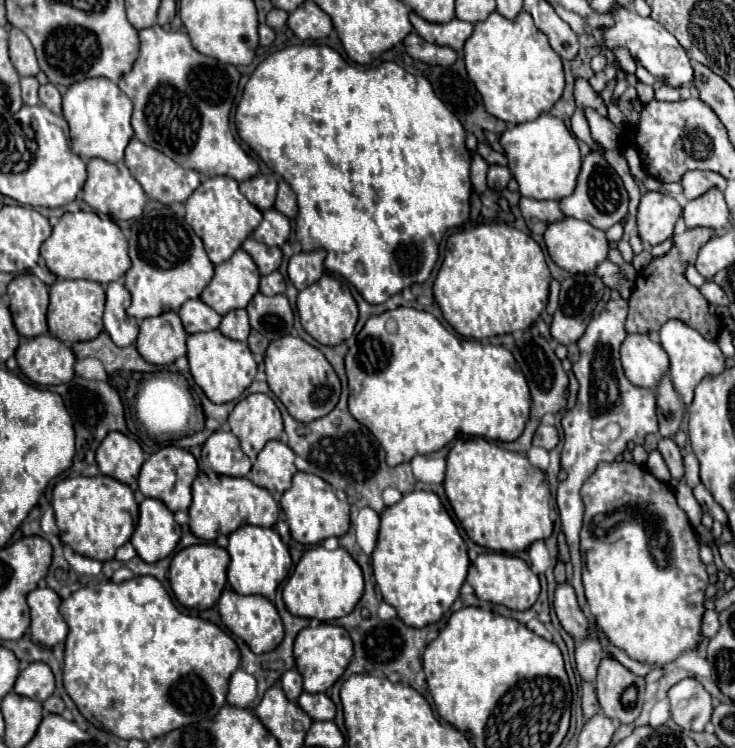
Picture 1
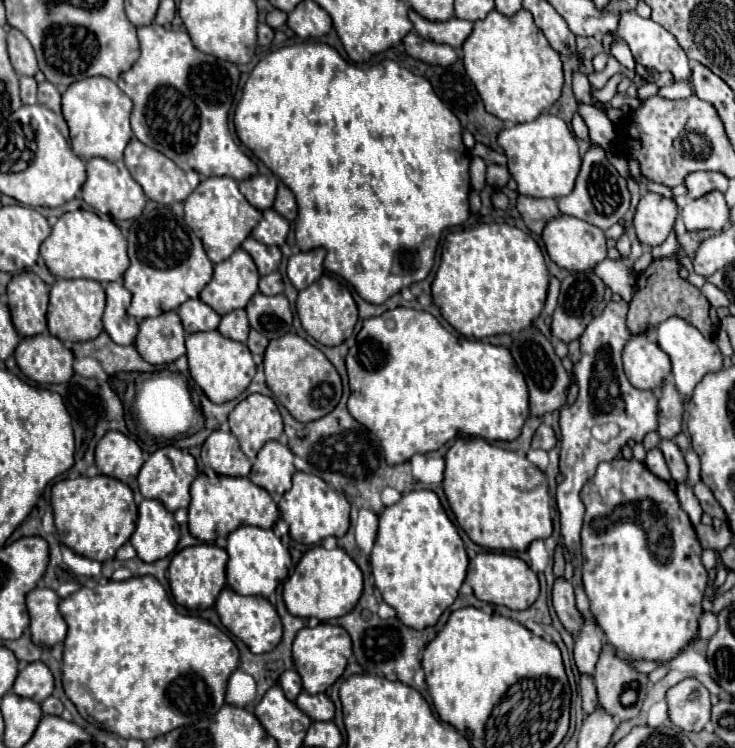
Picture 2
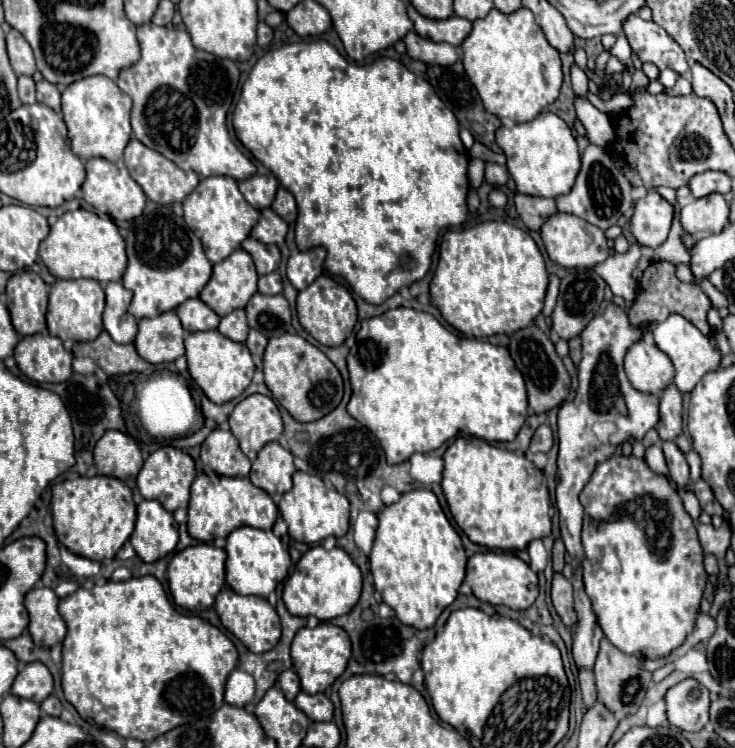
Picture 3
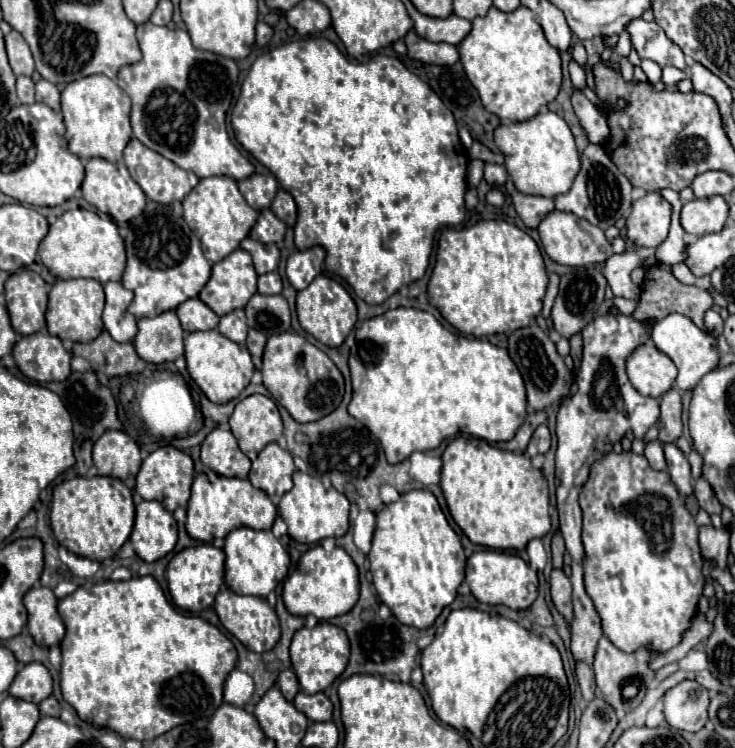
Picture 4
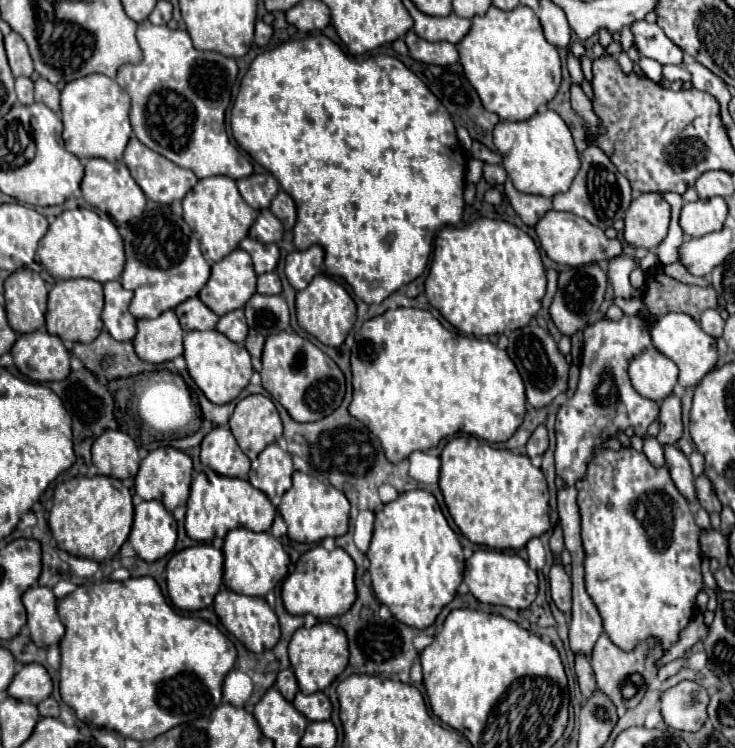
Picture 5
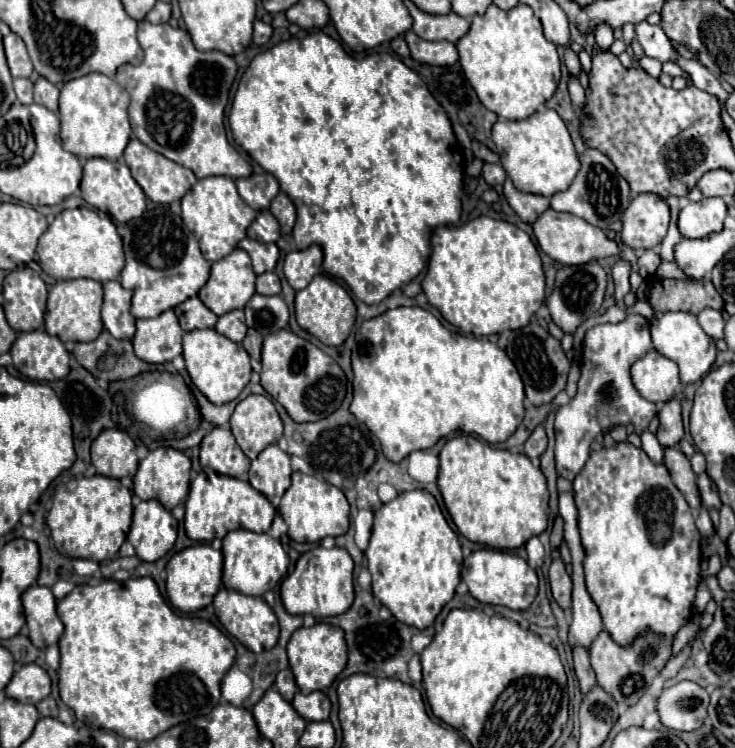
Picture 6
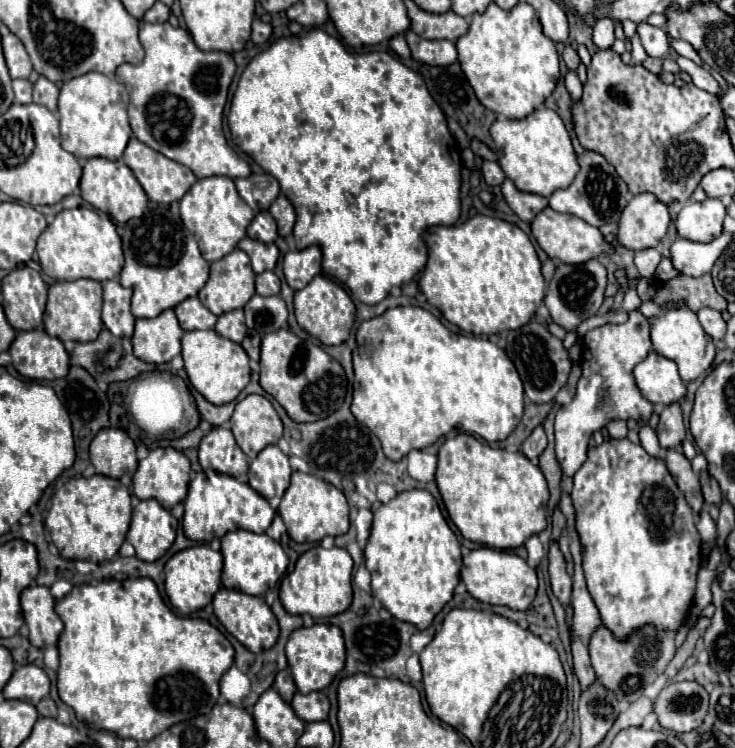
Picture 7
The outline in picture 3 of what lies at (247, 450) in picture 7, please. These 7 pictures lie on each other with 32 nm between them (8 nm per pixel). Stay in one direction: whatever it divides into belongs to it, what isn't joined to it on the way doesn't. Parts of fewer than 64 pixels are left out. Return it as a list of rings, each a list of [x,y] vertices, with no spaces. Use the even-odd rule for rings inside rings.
[[[252,394],[236,404],[230,414],[230,432],[238,438],[242,452],[256,460],[258,450],[280,438],[282,416],[272,398]]]

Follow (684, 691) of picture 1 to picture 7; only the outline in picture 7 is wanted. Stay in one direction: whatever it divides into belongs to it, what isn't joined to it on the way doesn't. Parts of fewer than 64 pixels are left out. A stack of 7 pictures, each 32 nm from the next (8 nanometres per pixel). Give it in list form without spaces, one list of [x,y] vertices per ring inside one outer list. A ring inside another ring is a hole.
[[[676,682],[666,686],[656,702],[658,722],[672,732],[696,730],[708,710],[708,692],[698,682]]]

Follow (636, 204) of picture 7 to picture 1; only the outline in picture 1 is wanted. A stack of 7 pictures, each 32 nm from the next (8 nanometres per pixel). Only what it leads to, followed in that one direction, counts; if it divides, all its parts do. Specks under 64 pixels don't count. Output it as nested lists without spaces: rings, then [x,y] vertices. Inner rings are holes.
[[[648,192],[638,206],[638,234],[648,244],[656,246],[674,234],[680,216],[682,206],[676,198],[662,192]]]

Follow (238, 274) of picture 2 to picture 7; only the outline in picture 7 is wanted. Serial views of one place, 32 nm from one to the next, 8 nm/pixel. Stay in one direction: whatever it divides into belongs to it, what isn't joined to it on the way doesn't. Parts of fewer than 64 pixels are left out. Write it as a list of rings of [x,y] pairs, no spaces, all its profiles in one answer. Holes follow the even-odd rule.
[[[240,248],[232,250],[218,262],[210,264],[210,280],[198,292],[202,304],[216,316],[244,308],[244,304],[254,296],[254,280],[248,254]]]

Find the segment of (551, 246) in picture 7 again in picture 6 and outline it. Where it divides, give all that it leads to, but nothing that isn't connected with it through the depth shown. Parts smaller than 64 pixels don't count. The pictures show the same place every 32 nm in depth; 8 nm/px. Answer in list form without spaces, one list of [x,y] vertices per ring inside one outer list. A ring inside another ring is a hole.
[[[546,210],[536,222],[534,222],[534,234],[536,240],[540,244],[540,248],[556,262],[564,264],[564,266],[580,266],[580,264],[588,264],[592,260],[600,260],[600,258],[608,258],[618,254],[618,244],[610,238],[606,238],[606,234],[588,224],[586,220],[566,214],[566,212],[556,212],[556,210]]]

